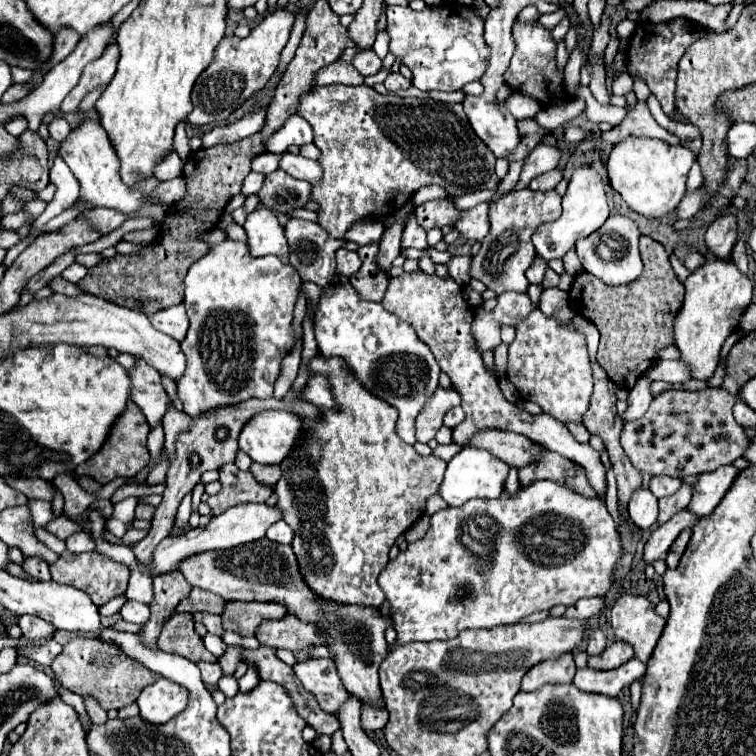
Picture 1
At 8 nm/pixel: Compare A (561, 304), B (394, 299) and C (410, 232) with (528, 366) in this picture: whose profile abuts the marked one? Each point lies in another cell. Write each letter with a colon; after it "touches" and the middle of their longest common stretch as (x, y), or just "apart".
A: touches (552, 316)
B: touches (553, 417)
C: apart

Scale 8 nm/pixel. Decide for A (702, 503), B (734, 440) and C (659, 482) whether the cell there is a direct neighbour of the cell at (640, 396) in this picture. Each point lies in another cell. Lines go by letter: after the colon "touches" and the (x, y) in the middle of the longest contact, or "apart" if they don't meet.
A: apart
B: touches (643, 413)
C: apart

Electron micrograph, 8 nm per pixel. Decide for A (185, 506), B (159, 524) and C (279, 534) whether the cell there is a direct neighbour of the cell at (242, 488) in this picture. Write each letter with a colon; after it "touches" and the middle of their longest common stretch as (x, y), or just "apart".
A: apart
B: touches (226, 464)
C: apart

